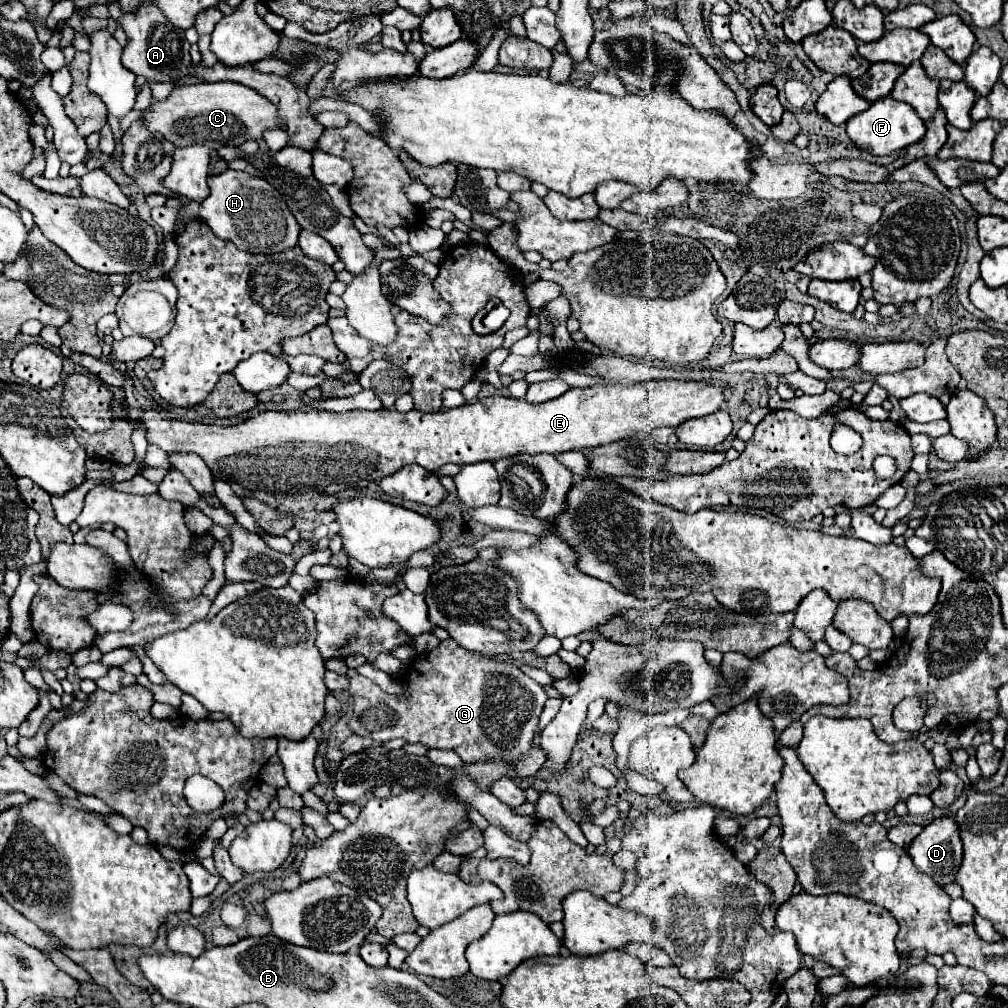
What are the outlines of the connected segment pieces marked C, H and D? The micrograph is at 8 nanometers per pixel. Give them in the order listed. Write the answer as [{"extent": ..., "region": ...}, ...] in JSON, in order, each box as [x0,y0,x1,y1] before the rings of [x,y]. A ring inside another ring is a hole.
[{"extent":[144,81,282,151],"region":[[[220,81],[220,83],[196,83],[196,85],[178,85],[172,89],[172,93],[164,99],[164,101],[154,101],[154,105],[150,105],[150,111],[144,115],[144,119],[148,121],[148,129],[154,129],[158,133],[162,133],[168,141],[172,141],[176,147],[182,145],[210,145],[210,149],[218,151],[224,145],[244,145],[248,139],[262,139],[262,133],[268,129],[282,129],[282,117],[278,115],[278,109],[272,101],[268,101],[266,97],[262,97],[258,91],[240,85],[240,83],[228,83],[228,81]]]},{"extent":[200,171,302,253],"region":[[[224,171],[210,177],[210,195],[202,201],[200,219],[226,241],[232,241],[238,249],[248,253],[280,253],[294,249],[302,227],[286,205],[286,197],[270,185],[266,179],[252,177],[244,171]]]},{"extent":[908,817,962,885],"region":[[[952,817],[934,819],[914,837],[908,855],[916,869],[930,875],[938,885],[952,883],[962,861],[962,841],[956,821]]]}]

